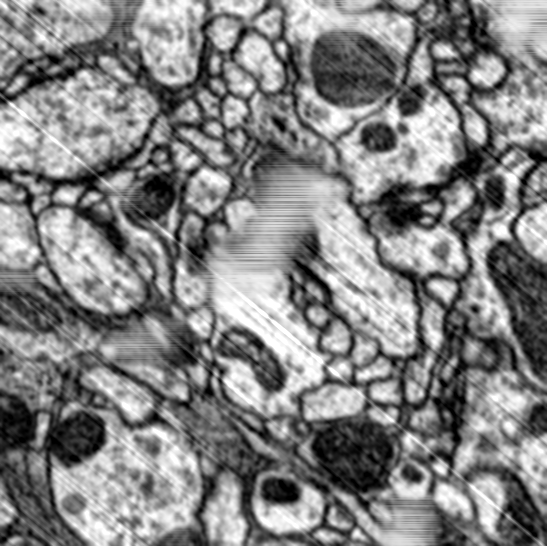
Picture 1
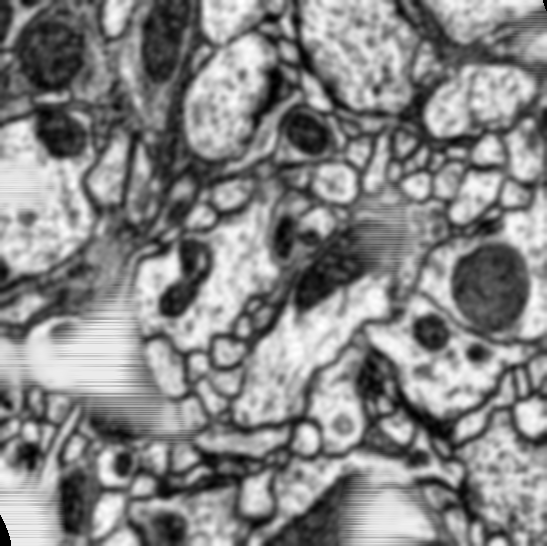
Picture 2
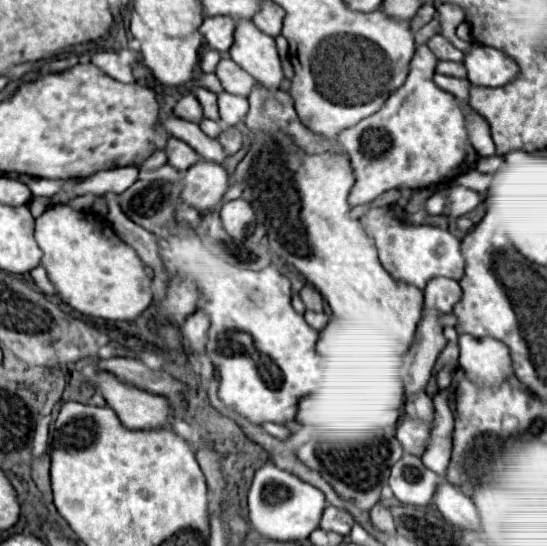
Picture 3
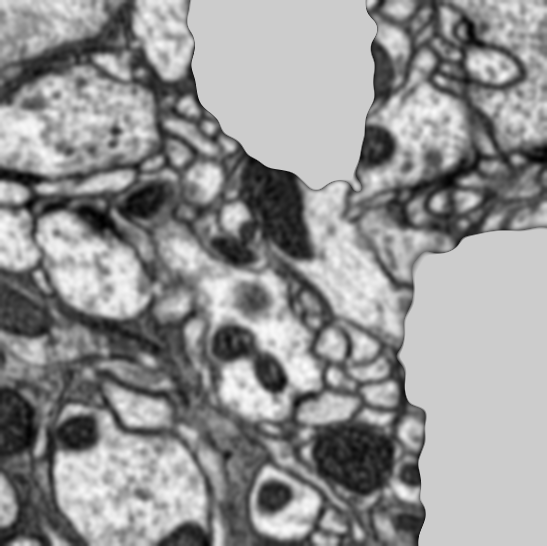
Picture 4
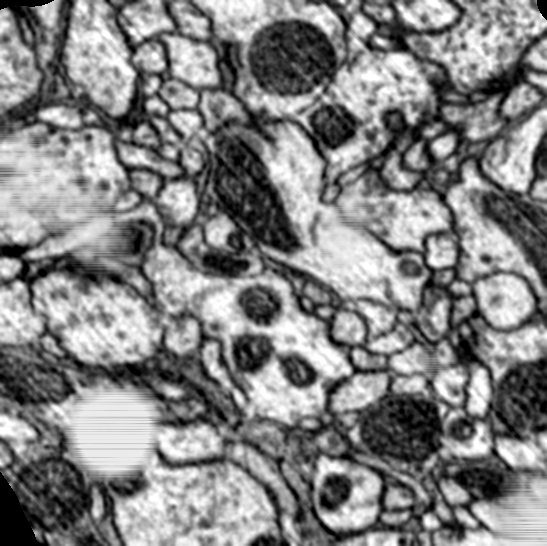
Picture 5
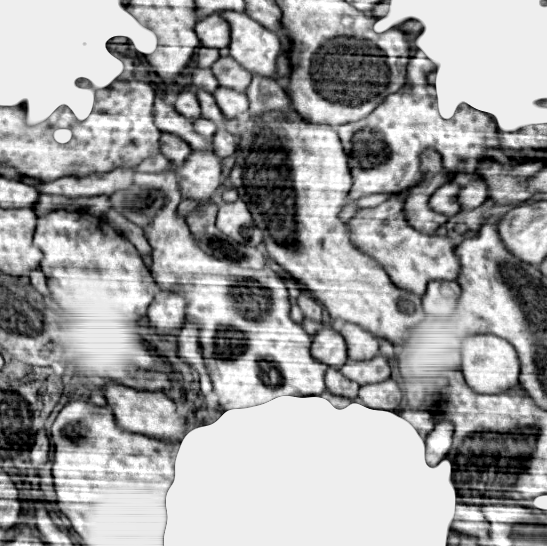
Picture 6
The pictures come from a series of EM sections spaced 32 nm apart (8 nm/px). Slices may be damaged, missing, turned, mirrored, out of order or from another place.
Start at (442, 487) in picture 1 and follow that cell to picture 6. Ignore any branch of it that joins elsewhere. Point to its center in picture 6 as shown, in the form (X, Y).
(466, 520)

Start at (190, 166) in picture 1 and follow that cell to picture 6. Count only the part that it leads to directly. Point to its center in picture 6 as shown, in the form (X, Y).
(171, 146)

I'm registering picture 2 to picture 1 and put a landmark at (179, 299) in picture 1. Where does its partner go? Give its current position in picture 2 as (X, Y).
(221, 190)

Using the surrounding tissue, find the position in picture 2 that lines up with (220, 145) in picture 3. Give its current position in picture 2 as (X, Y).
(380, 184)

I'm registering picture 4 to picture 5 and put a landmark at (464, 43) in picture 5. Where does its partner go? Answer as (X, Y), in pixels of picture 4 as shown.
(520, 104)

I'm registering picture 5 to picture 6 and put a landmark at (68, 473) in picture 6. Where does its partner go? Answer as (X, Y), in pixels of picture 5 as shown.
(131, 522)

